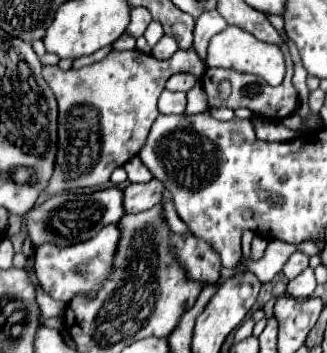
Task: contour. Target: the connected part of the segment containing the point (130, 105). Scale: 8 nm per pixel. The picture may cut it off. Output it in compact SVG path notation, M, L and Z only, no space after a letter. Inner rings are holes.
M193 47L185 51L179 49L173 57L163 61L133 49L111 51L105 59L81 69L63 71L57 65L45 65L45 81L59 103L57 171L45 193L55 195L69 189L109 183L113 169L139 155L139 149L145 145L149 129L159 115L157 99L167 79L175 73L203 75L203 71L205 65Z

